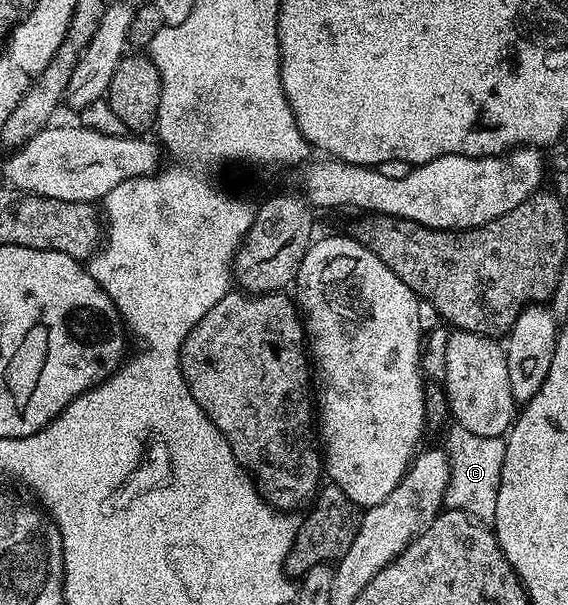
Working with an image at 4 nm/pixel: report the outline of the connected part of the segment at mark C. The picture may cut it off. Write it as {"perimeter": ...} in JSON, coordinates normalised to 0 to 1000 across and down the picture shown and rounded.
{"perimeter":[[[803,702],[792,706],[787,737],[790,802],[783,810],[782,836],[822,848],[842,861],[864,861],[871,855],[871,826],[879,823],[889,726],[884,721],[847,722]]]}

